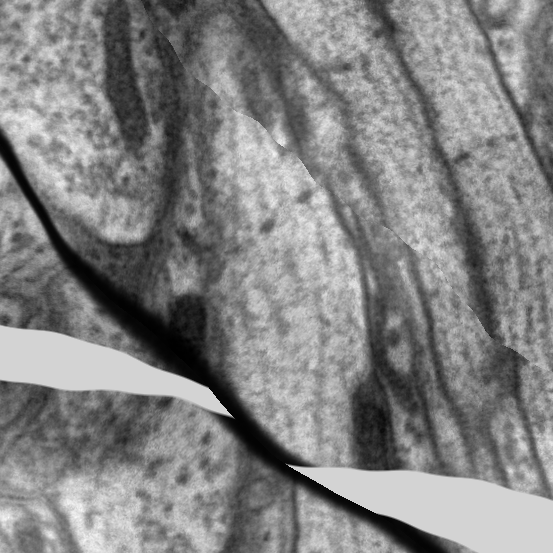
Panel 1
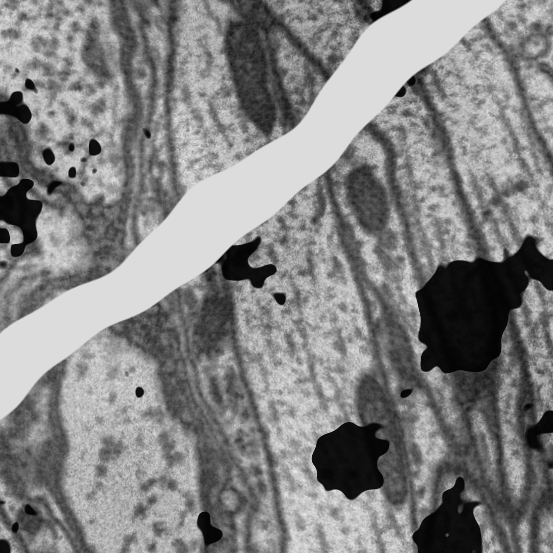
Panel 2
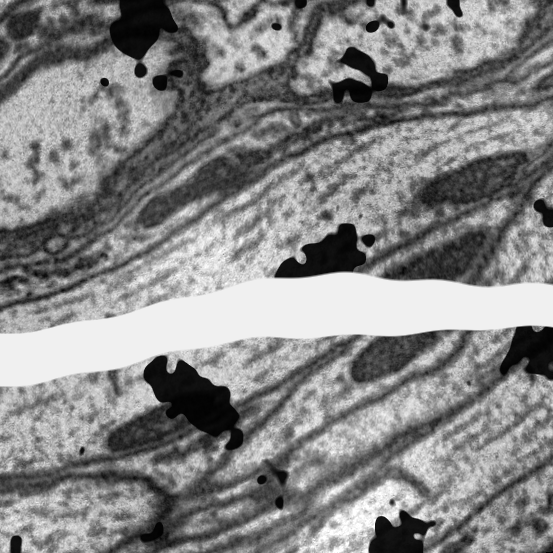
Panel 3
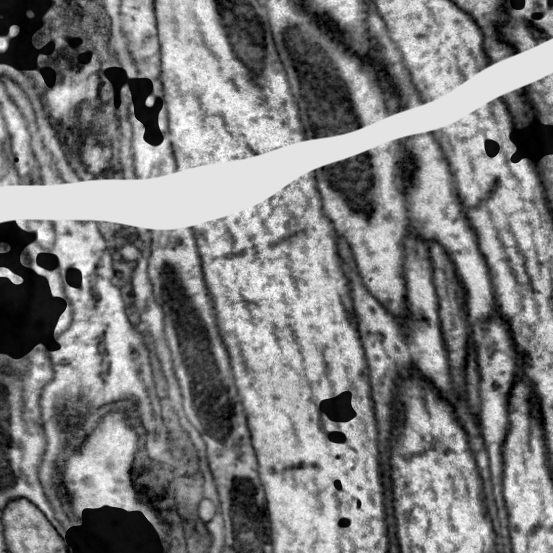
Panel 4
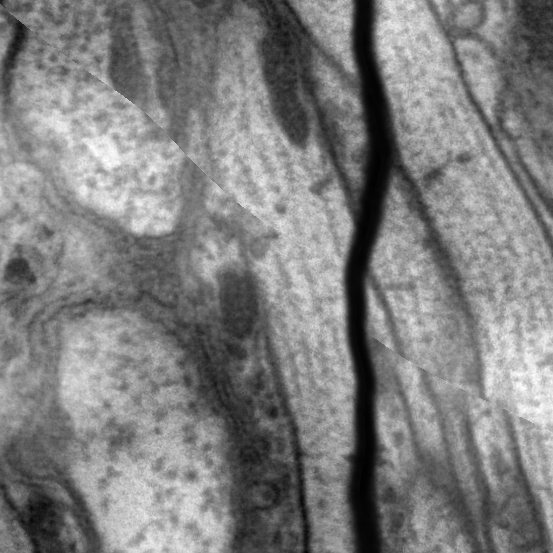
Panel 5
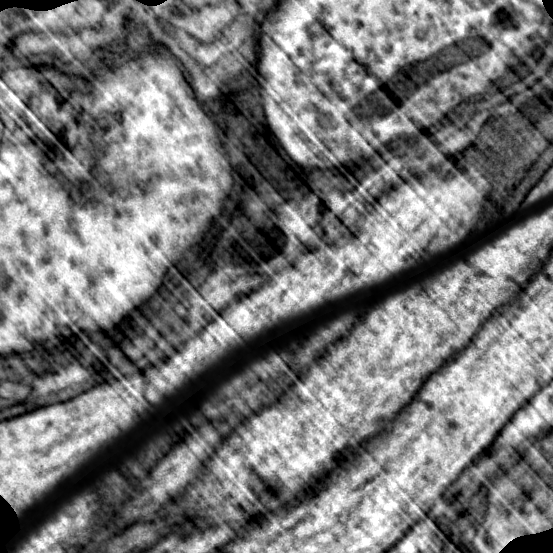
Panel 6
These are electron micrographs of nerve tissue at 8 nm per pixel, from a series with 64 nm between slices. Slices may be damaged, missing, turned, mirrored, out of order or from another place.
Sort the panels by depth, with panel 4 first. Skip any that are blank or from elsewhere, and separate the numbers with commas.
4, 3, 2, 5, 1, 6

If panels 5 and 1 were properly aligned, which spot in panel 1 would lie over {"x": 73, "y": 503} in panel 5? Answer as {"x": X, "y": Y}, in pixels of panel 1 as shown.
{"x": 57, "y": 517}

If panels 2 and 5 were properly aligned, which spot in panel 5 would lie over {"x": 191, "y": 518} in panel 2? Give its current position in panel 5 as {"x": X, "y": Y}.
{"x": 211, "y": 513}

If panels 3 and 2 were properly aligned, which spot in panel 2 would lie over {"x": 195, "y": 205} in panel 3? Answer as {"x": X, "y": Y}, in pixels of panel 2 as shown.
{"x": 223, "y": 353}

